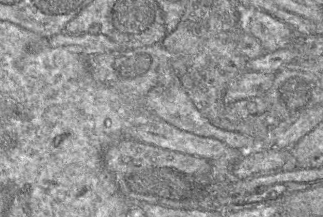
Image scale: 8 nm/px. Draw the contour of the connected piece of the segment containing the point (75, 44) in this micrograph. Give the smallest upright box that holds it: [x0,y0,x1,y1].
[48,33,122,55]

